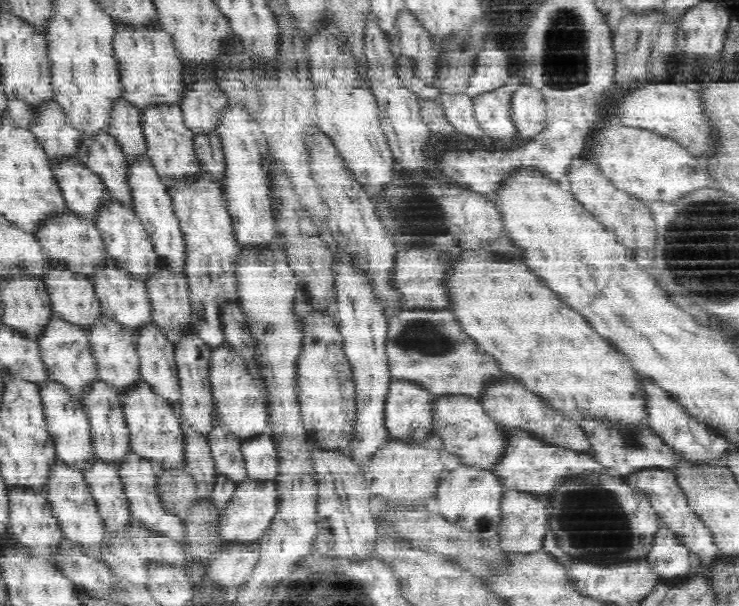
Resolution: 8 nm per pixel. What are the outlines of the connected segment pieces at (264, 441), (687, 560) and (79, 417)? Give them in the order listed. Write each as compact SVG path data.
M269 435L243 440L241 446L248 478L267 481L276 479L281 472L281 453L275 439Z
M664 527L657 532L657 539L646 559L654 573L673 582L685 580L701 570L699 556L681 543L674 532Z
M51 380L48 384L40 384L40 388L42 402L45 404L47 424L50 433L54 436L59 460L72 470L82 472L90 470L98 458L94 452L88 409L79 399L70 396L70 393L56 381Z

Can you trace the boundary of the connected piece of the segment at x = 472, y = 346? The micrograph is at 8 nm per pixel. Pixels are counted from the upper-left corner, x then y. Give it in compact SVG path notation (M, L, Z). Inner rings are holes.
M414 308L400 312L387 330L387 352L393 378L414 381L431 390L437 400L448 395L480 398L494 384L512 378L464 330L454 310Z

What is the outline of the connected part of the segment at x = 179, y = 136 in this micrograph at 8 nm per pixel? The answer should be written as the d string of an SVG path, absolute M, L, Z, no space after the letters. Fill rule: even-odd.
M180 106L152 107L142 112L142 128L148 147L147 158L167 187L186 187L200 182L203 164L198 159L195 132L188 128Z

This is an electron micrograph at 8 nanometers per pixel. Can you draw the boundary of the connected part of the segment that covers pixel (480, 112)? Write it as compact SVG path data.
M515 72L514 75L498 90L488 92L488 94L479 96L474 99L474 112L476 119L486 132L486 136L491 146L496 147L512 147L519 143L520 129L516 121L513 119L512 104L514 99L514 92L522 85L522 77Z

